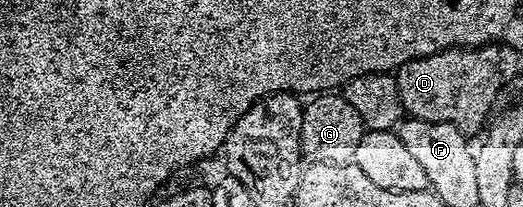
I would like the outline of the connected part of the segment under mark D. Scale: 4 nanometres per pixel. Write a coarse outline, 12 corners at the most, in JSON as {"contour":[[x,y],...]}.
{"contour":[[491,45],[393,75],[412,119],[482,132],[495,103]]}

